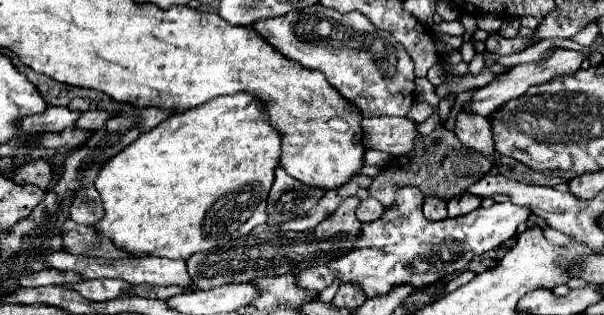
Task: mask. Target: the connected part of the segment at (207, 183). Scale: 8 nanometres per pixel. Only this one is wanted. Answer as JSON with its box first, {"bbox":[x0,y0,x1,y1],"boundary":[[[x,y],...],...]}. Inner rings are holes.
{"bbox":[93,92,281,260],"boundary":[[[243,92],[215,98],[191,112],[183,112],[183,116],[169,116],[101,168],[95,188],[101,194],[105,214],[93,226],[95,232],[131,256],[163,256],[173,260],[189,260],[195,252],[207,252],[249,234],[257,224],[269,220],[267,194],[281,148],[281,136],[275,136],[275,128],[269,126],[267,114]]]}

